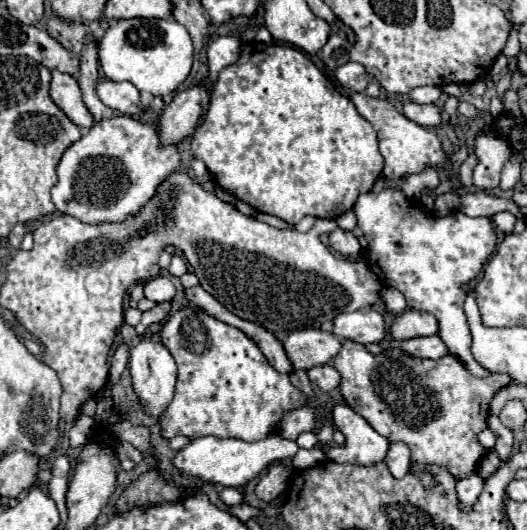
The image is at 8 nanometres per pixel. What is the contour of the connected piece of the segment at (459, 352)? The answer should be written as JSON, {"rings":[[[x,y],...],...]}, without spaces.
{"rings":[[[384,188],[380,194],[372,194],[372,196],[370,196],[370,192],[366,192],[364,196],[360,196],[356,200],[354,212],[358,216],[360,230],[364,232],[366,240],[368,240],[368,246],[366,246],[368,264],[380,276],[382,284],[398,288],[404,294],[410,308],[432,312],[440,324],[438,334],[448,344],[450,352],[466,364],[470,374],[474,374],[478,378],[488,376],[490,370],[482,368],[470,352],[472,336],[470,336],[470,328],[468,328],[468,322],[466,322],[466,316],[462,310],[464,298],[466,298],[466,292],[462,286],[478,276],[478,272],[484,268],[484,264],[490,260],[492,252],[496,250],[496,232],[494,232],[492,220],[470,218],[462,212],[452,212],[448,216],[434,218],[432,214],[428,214],[420,208],[412,208],[412,202],[398,188]]]}

